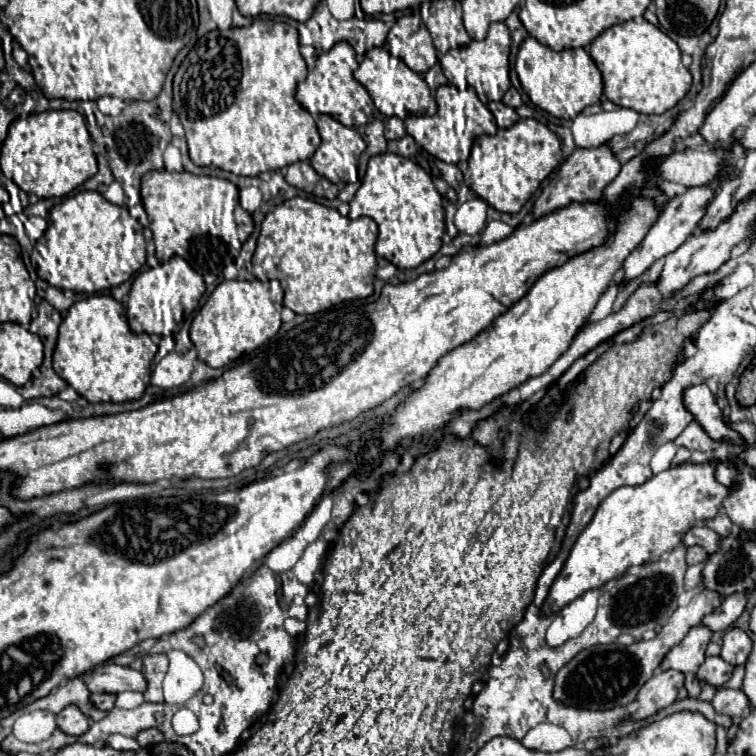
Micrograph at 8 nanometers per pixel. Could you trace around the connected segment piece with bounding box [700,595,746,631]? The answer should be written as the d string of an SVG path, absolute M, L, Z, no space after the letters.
M730 595L720 603L720 607L708 613L700 621L700 625L708 627L710 631L726 631L742 615L744 607L746 607L746 595Z

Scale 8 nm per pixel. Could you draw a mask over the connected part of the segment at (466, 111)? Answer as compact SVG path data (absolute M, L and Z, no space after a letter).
M442 85L436 91L436 103L438 103L438 111L432 117L410 115L404 119L404 125L406 125L406 133L410 137L414 137L414 141L424 151L438 157L444 163L466 161L470 157L470 147L472 147L476 137L494 135L498 131L494 115L478 99L478 95L476 95L476 91L472 91L472 87L460 91L454 85Z

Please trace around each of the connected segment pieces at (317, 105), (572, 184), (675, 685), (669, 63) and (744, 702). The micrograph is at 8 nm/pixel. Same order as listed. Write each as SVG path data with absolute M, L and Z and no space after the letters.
M344 41L336 43L336 47L332 47L332 51L326 51L316 59L314 69L298 85L298 91L296 91L298 103L304 105L310 113L318 111L318 113L332 115L336 121L344 123L346 127L358 127L358 125L366 123L374 111L374 103L372 103L368 91L354 79L352 73L356 67L358 67L356 51L352 51L350 43L344 43Z
M600 145L600 147L590 147L590 149L576 149L562 165L562 171L558 167L552 183L548 183L544 187L544 191L540 193L540 197L536 199L534 203L534 209L532 209L532 215L534 219L542 217L542 215L548 215L568 203L586 203L586 201L592 201L592 199L600 199L606 185L612 183L612 179L618 175L620 171L620 161L618 157L614 155L614 151L610 149L610 145Z
M656 671L648 683L638 691L638 711L630 715L630 721L642 721L658 711L670 707L676 701L678 689L684 685L680 671Z
M632 19L606 29L590 43L590 57L604 79L604 95L618 107L660 115L672 109L692 85L690 71L682 65L678 45L646 19Z
M718 689L714 699L712 699L712 707L716 713L720 715L728 715L728 717L736 717L742 715L742 711L748 707L748 699L744 695L744 691L734 691L734 689Z

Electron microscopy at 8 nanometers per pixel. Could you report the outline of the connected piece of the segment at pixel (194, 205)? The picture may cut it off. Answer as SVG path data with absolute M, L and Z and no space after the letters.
M150 171L142 179L140 195L142 195L142 203L148 213L150 229L154 235L156 257L160 261L168 261L170 257L180 255L182 259L188 261L188 265L194 271L198 271L206 279L206 283L214 283L220 277L226 263L232 263L238 257L242 243L254 230L252 216L240 206L238 187L223 178L192 175L186 171L180 171L180 173Z

